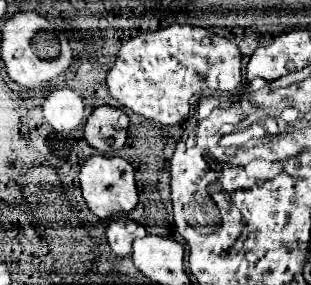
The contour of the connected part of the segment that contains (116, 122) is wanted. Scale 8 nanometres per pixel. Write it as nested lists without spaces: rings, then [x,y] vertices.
[[[108,105],[94,109],[84,125],[84,141],[102,155],[122,149],[126,143],[126,133],[128,115]]]

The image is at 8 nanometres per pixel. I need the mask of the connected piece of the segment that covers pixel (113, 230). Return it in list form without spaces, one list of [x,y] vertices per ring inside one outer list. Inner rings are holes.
[[[126,215],[112,217],[106,223],[106,239],[110,249],[118,257],[126,257],[132,253],[132,241],[140,235],[146,235],[146,229],[134,221],[130,221]]]

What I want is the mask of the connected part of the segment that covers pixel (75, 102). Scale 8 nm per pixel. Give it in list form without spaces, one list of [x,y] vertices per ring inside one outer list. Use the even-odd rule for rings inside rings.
[[[52,89],[42,103],[46,123],[58,133],[74,131],[86,117],[82,99],[72,89]]]

